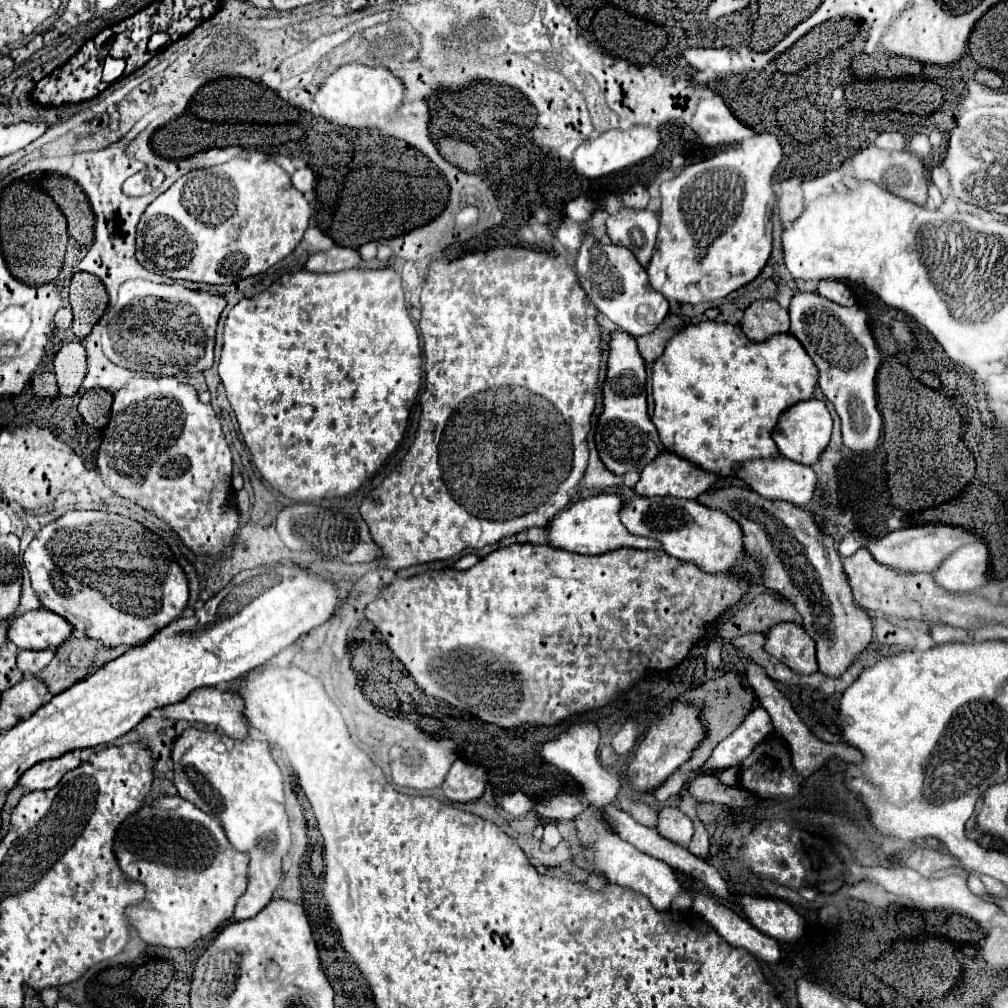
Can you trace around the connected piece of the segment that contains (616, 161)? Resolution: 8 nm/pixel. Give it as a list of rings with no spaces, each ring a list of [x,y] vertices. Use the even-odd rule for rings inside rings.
[[[638,125],[638,127],[630,129],[630,131],[618,131],[618,129],[606,131],[606,133],[598,135],[596,139],[582,143],[576,149],[574,161],[572,161],[574,163],[574,171],[578,175],[588,177],[588,179],[598,179],[598,177],[610,175],[614,171],[620,171],[624,167],[630,167],[630,165],[654,155],[658,145],[660,145],[660,133],[652,131],[652,129],[644,127],[644,125]]]

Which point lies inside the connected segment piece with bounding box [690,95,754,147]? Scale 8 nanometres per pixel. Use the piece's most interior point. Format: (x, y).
(713, 122)

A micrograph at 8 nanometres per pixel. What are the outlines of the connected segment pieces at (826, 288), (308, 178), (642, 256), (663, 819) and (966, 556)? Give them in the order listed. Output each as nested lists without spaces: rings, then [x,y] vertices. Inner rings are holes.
[[[820,281],[818,285],[818,293],[838,305],[854,305],[854,297],[852,291],[840,283],[840,281]]]
[[[310,167],[298,169],[298,171],[294,171],[294,175],[292,175],[292,185],[294,185],[298,191],[302,191],[307,200],[315,200],[315,179],[314,172]]]
[[[650,211],[616,213],[608,217],[608,237],[614,245],[622,245],[634,253],[640,265],[648,267],[658,235],[658,217]]]
[[[666,807],[666,809],[658,811],[656,831],[664,839],[668,839],[680,847],[688,847],[692,841],[692,835],[694,835],[694,827],[692,827],[690,817],[686,817],[682,811],[678,811],[674,807]]]
[[[982,541],[950,553],[932,573],[934,581],[948,591],[972,591],[988,583],[988,547]]]

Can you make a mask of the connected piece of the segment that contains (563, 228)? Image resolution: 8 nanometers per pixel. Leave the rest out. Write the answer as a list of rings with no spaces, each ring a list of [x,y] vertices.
[[[568,217],[560,223],[560,227],[556,231],[556,237],[562,243],[562,247],[566,247],[566,251],[576,251],[578,249],[580,235],[582,233],[578,233],[578,225],[574,225],[574,221],[570,221]]]

